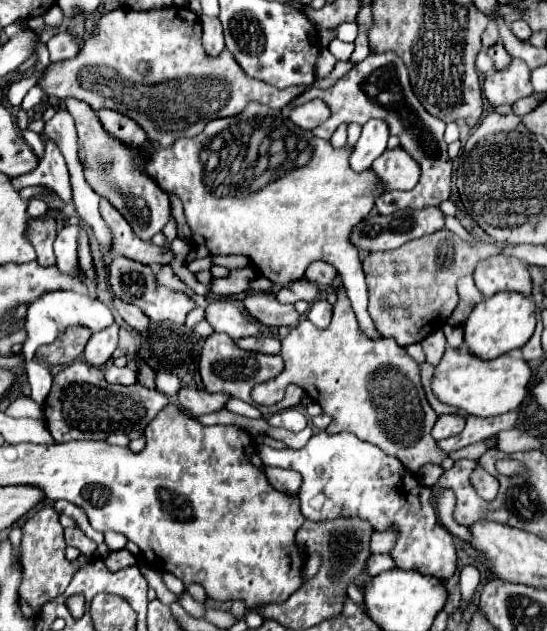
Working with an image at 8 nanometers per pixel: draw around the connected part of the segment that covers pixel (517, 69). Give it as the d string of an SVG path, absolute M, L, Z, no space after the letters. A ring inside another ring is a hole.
M513 59L513 64L501 72L495 72L485 78L483 94L491 106L513 106L519 98L531 96L531 70L519 59Z

